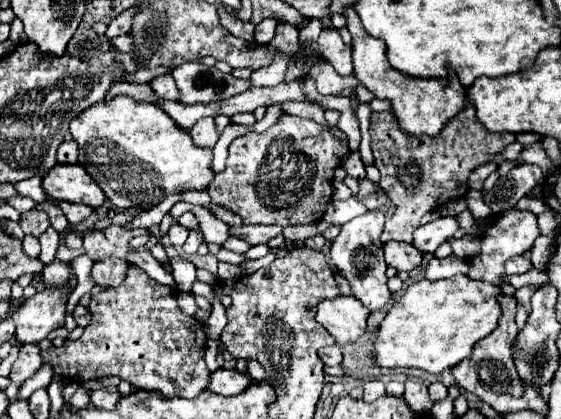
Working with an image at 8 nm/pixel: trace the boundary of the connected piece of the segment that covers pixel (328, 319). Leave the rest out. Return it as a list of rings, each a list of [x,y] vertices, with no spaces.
[[[352,296],[322,300],[316,320],[336,338],[338,344],[352,344],[366,332],[370,310]]]

